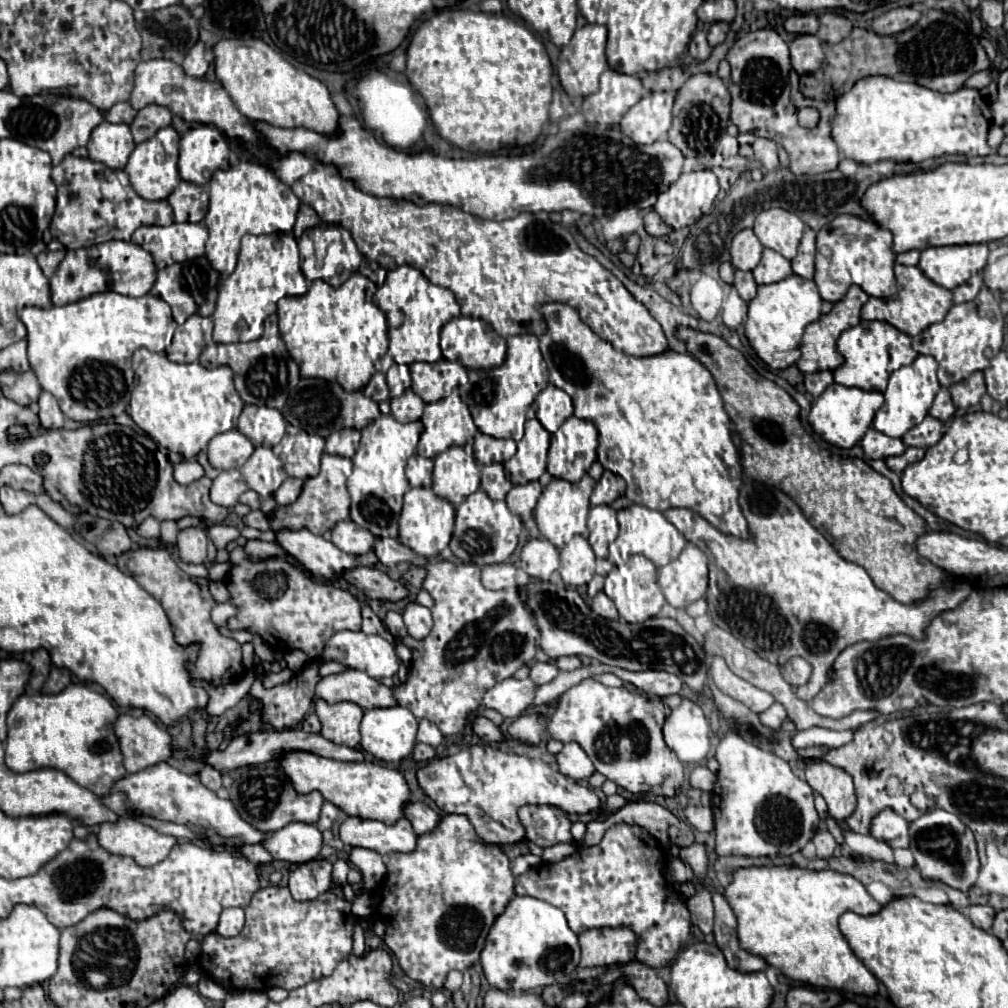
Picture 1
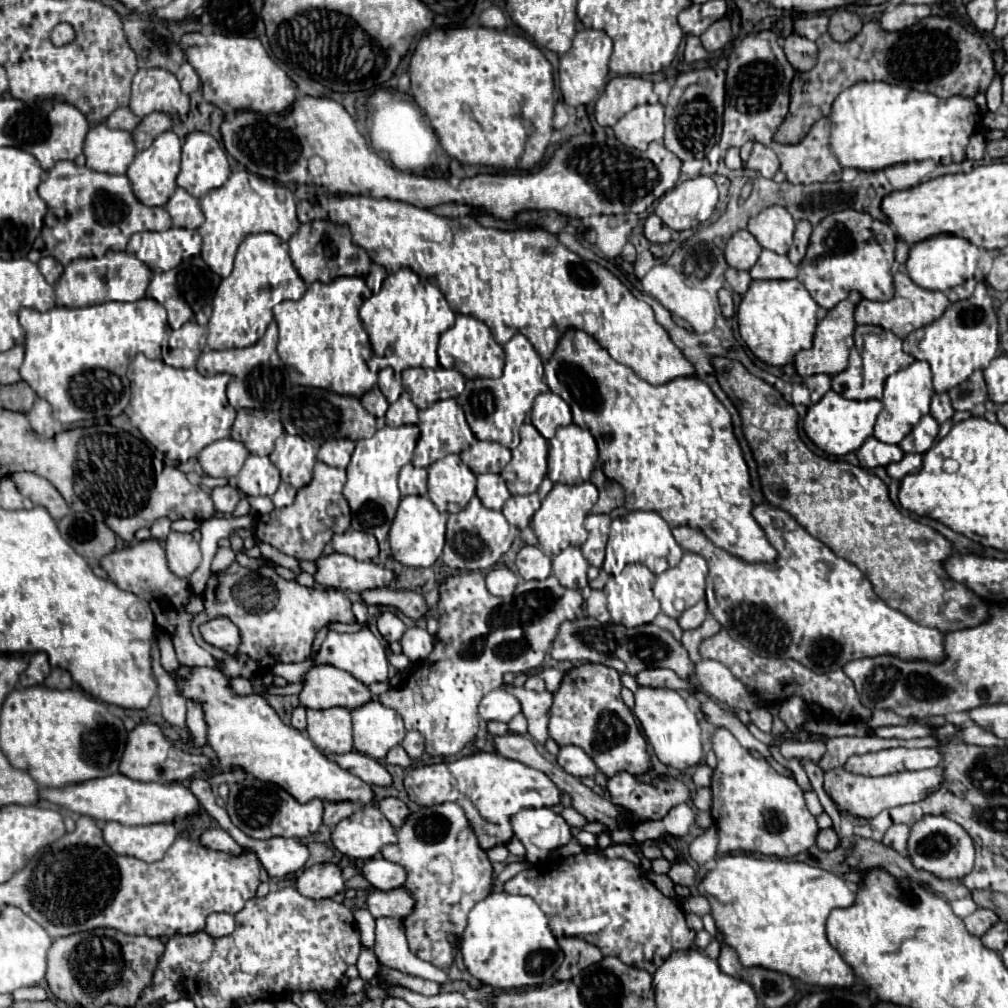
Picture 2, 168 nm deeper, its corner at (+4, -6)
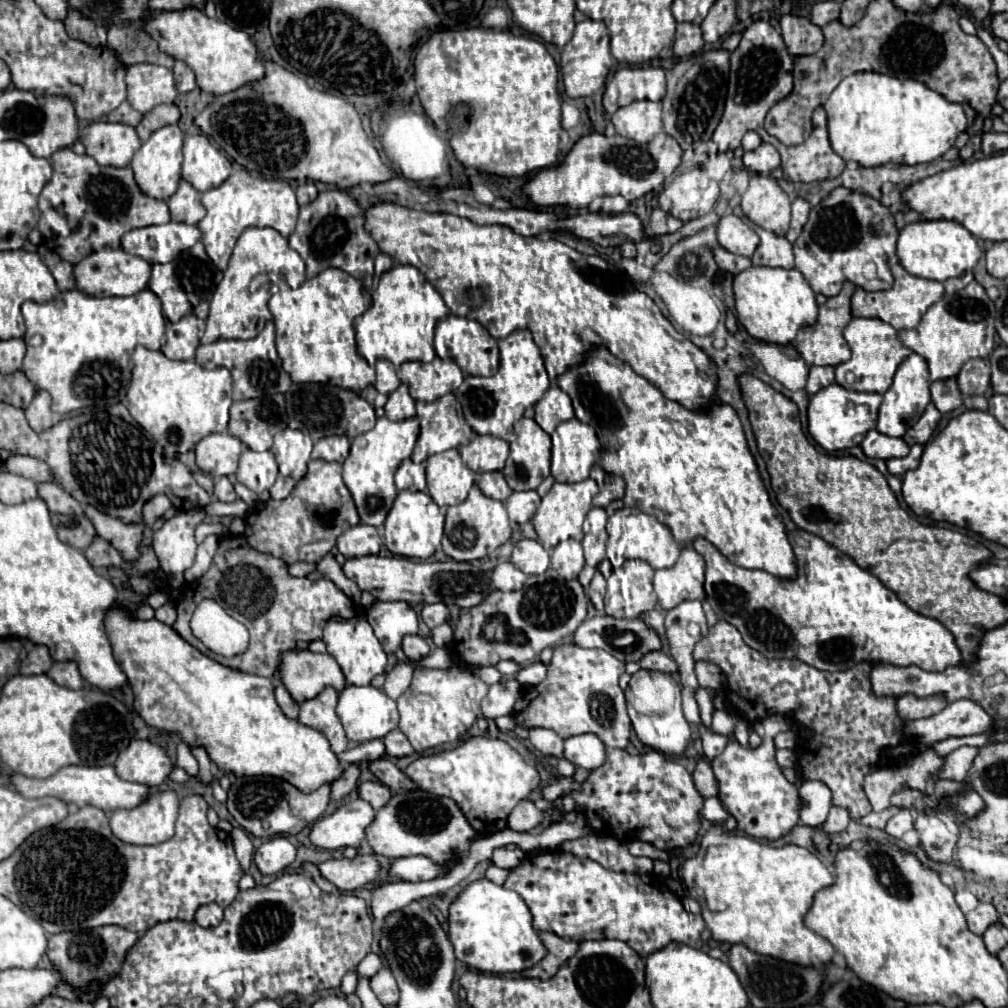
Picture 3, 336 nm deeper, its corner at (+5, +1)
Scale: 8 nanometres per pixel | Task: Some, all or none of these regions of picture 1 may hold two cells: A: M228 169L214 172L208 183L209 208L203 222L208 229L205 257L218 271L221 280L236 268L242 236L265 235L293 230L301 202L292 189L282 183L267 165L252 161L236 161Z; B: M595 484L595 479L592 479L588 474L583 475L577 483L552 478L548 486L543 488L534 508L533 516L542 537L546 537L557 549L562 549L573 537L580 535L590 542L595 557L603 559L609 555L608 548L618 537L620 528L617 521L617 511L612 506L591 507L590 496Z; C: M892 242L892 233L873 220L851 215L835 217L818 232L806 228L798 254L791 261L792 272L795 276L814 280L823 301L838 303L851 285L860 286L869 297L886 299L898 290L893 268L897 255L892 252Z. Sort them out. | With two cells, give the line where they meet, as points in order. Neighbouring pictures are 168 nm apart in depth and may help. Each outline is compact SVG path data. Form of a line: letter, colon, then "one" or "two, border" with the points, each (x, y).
A: one
B: two, border (591, 507), (586, 517), (587, 538)
C: two, border (817, 232), (814, 256), (813, 279)

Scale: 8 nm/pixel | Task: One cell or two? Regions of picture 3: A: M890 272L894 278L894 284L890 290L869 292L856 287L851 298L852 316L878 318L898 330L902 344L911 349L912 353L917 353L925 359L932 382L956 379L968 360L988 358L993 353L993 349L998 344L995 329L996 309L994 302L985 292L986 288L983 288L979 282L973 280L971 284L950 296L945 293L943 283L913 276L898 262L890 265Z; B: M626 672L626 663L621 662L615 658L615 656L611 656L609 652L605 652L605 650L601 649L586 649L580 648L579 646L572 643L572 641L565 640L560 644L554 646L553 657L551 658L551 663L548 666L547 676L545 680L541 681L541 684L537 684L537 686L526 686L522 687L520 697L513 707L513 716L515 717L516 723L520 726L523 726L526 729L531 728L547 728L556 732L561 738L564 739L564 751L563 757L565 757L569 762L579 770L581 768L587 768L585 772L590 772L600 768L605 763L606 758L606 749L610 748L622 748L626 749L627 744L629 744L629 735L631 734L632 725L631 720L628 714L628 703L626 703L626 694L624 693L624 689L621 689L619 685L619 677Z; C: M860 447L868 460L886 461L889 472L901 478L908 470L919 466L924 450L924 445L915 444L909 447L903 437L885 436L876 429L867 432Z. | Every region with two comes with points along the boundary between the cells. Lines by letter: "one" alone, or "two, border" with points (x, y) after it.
A: two, border (945, 294), (924, 312), (914, 327), (898, 331)
B: two, border (564, 739), (571, 735), (590, 732), (594, 733), (606, 748)
C: two, border (910, 447), (905, 455), (891, 457), (886, 461)

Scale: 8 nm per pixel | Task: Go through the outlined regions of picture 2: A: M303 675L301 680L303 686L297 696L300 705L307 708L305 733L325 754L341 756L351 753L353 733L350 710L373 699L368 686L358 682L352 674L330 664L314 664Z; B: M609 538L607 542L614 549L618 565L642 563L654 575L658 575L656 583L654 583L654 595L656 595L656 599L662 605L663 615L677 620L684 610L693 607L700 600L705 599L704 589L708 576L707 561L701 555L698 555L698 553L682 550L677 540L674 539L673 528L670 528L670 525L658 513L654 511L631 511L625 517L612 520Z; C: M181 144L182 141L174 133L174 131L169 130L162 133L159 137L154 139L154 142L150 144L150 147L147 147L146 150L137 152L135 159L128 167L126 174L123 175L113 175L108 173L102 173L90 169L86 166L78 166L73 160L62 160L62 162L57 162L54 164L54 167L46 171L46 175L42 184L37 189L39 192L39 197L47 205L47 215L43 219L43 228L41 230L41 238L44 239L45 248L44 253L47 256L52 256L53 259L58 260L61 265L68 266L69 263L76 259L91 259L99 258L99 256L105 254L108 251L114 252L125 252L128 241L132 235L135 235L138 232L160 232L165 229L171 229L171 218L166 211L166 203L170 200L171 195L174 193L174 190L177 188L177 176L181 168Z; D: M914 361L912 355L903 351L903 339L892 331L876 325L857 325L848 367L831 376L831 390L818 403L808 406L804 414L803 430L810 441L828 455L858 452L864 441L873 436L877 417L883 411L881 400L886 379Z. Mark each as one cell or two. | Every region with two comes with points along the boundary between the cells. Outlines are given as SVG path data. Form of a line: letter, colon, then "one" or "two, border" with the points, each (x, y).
A: two, border (307, 709), (343, 706), (349, 710)
B: two, border (684, 550), (680, 560), (674, 566), (658, 575)
C: two, border (126, 174), (133, 194), (142, 203), (150, 206), (164, 206)
D: two, border (831, 390), (833, 389), (850, 399), (865, 400), (867, 398), (878, 398), (880, 400)

